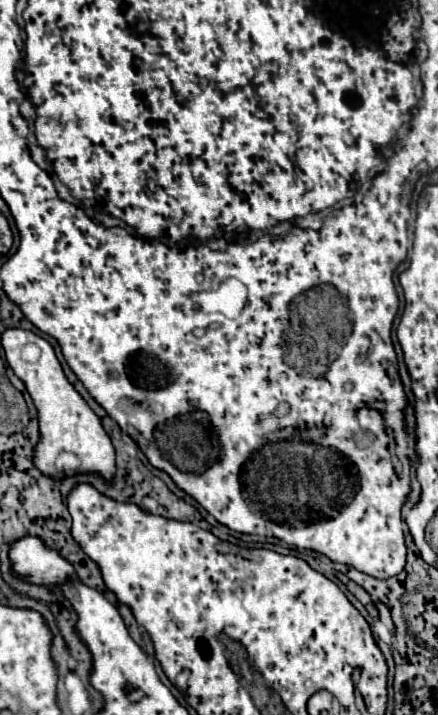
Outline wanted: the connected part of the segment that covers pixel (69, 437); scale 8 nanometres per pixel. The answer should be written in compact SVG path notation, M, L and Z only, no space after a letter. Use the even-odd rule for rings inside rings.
M9 328L3 332L1 336L1 344L5 348L5 356L9 366L13 368L13 372L25 382L27 392L31 394L35 408L39 412L39 442L33 450L33 462L35 466L41 470L43 476L55 478L55 480L63 480L55 462L59 458L61 452L71 452L79 458L79 474L99 474L105 482L111 482L115 476L115 448L107 436L107 432L101 426L101 420L97 418L97 414L89 408L89 404L79 396L79 392L69 384L69 380L63 374L63 368L55 356L53 346L43 340L41 336L29 332L29 330L21 330L21 328ZM25 344L37 344L41 350L41 356L37 362L27 362L21 358L23 346Z

